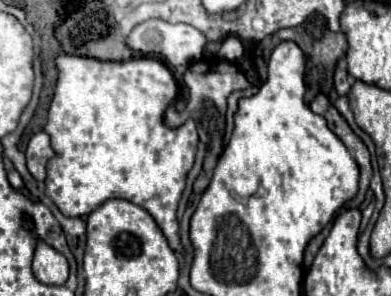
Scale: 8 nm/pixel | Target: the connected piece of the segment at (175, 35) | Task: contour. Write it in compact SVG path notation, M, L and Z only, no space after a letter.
M148 19L144 23L138 23L124 41L130 49L148 57L160 57L170 67L178 67L178 65L188 67L194 61L200 61L204 45L206 45L206 39L198 29L184 23L168 23L162 19Z

